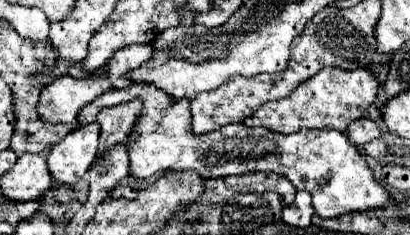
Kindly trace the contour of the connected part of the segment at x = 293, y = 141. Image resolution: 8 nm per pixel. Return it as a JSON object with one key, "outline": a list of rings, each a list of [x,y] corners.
{"outline":[[[132,84],[130,88],[124,90],[116,90],[112,88],[110,92],[102,94],[96,98],[96,102],[90,102],[88,106],[84,106],[84,110],[80,112],[80,124],[88,124],[96,120],[96,114],[100,108],[104,106],[116,106],[122,102],[128,102],[132,98],[140,98],[144,102],[142,114],[132,130],[136,138],[136,142],[130,146],[130,176],[134,178],[148,178],[152,174],[156,174],[158,170],[194,170],[198,172],[202,178],[222,178],[222,176],[230,176],[230,174],[246,174],[246,172],[276,172],[286,176],[296,190],[306,190],[312,194],[312,202],[316,206],[316,214],[320,218],[336,218],[338,214],[348,214],[348,212],[368,212],[368,210],[376,210],[376,208],[384,208],[388,202],[392,202],[392,196],[388,194],[388,190],[376,180],[372,168],[366,162],[366,156],[362,152],[358,152],[358,148],[348,140],[346,134],[340,134],[338,130],[298,130],[296,134],[284,136],[284,134],[276,134],[274,130],[264,130],[260,126],[244,126],[242,122],[238,124],[228,124],[222,126],[220,130],[212,130],[208,134],[192,134],[190,128],[190,100],[180,100],[180,102],[172,102],[168,98],[168,94],[164,94],[162,90],[156,90],[154,86],[140,86],[140,84]]]}

